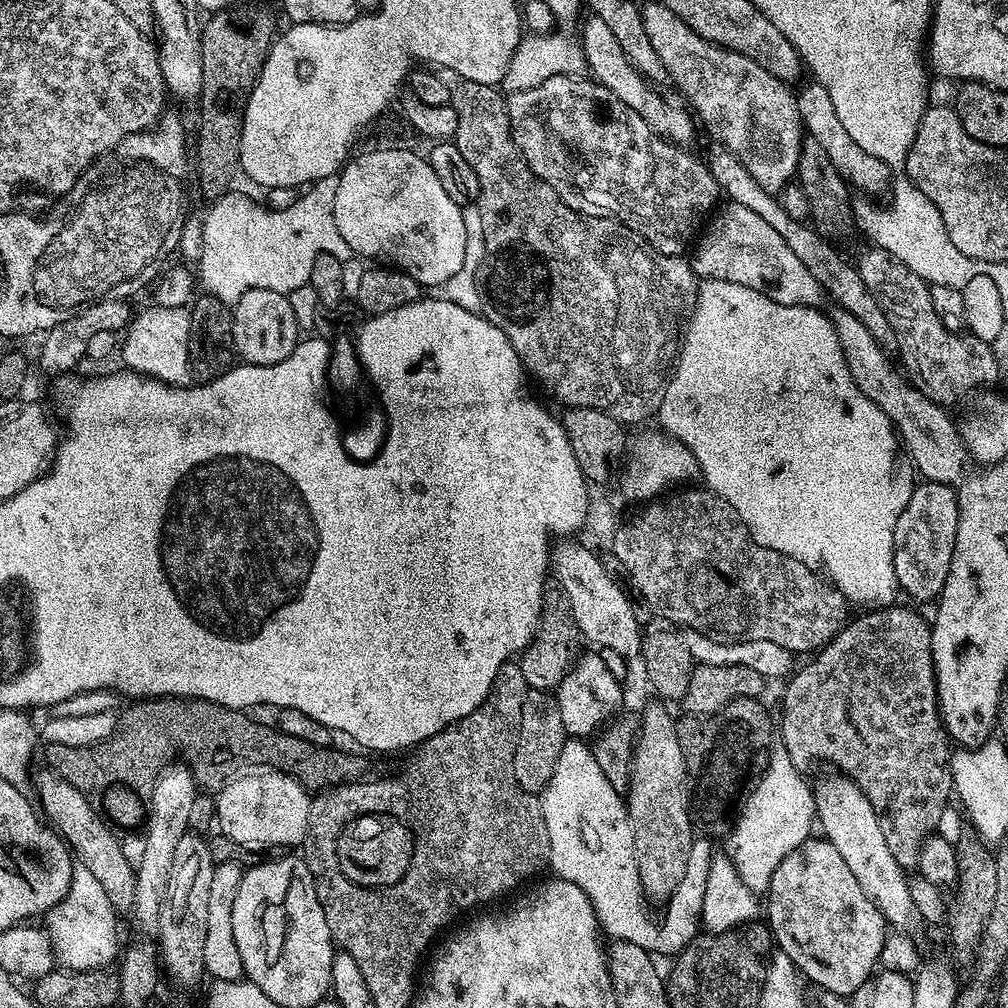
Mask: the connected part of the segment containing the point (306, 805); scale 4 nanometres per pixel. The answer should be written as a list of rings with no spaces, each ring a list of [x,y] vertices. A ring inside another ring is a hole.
[[[256,770],[253,774],[245,774],[240,784],[234,784],[233,788],[222,790],[216,799],[216,820],[220,828],[236,844],[245,844],[248,848],[260,848],[266,850],[270,846],[286,846],[291,849],[303,841],[308,832],[308,815],[310,814],[309,789],[296,781],[295,775],[284,770]]]

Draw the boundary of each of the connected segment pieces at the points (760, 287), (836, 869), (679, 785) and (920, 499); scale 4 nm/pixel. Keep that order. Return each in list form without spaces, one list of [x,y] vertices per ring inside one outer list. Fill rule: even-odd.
[[[733,203],[727,207],[721,207],[711,217],[712,225],[710,220],[703,229],[704,237],[702,232],[695,241],[696,249],[695,244],[691,249],[693,277],[704,282],[750,286],[752,292],[766,294],[767,300],[782,306],[802,304],[806,308],[819,309],[820,303],[826,300],[825,290],[818,278],[814,278],[814,274],[810,274],[806,265],[790,251],[790,246],[786,246],[786,241],[760,215],[754,214],[754,210],[746,210],[746,206]]]
[[[809,838],[797,846],[774,870],[770,886],[766,893],[768,899],[768,917],[766,923],[771,931],[775,947],[785,952],[787,959],[796,967],[801,977],[813,980],[817,989],[833,992],[836,996],[852,998],[852,995],[873,975],[872,967],[880,964],[886,939],[886,921],[884,915],[874,906],[874,902],[858,884],[858,878],[850,874],[850,866],[834,850],[827,838]]]
[[[648,708],[644,712],[644,720],[642,716],[642,723],[638,728],[638,739],[636,742],[636,750],[632,754],[632,777],[628,779],[628,791],[626,793],[626,807],[628,810],[628,821],[632,824],[632,833],[634,834],[634,850],[636,851],[636,861],[638,862],[638,878],[640,879],[640,887],[642,889],[643,895],[645,897],[648,896],[652,900],[660,900],[660,902],[666,902],[669,900],[672,894],[674,894],[674,890],[677,890],[678,884],[682,881],[683,874],[686,873],[686,864],[689,861],[690,848],[692,846],[692,842],[694,839],[694,825],[692,823],[692,813],[688,811],[688,775],[686,774],[686,758],[682,758],[682,746],[678,742],[678,734],[676,733],[676,725],[677,721],[675,719],[672,720],[672,716],[667,712],[664,708]]]
[[[923,481],[915,485],[906,510],[894,530],[894,570],[897,585],[918,600],[939,597],[949,576],[954,542],[957,540],[957,498],[951,485]]]

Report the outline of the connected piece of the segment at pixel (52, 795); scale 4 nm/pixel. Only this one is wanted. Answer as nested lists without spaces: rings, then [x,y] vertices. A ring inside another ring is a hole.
[[[43,771],[37,776],[35,773],[34,776],[36,792],[40,795],[41,805],[39,804],[39,807],[42,812],[42,807],[44,807],[43,815],[55,826],[64,842],[70,845],[75,859],[83,868],[90,870],[90,874],[94,874],[94,878],[98,878],[98,882],[102,882],[102,890],[106,890],[106,898],[110,898],[117,913],[127,913],[134,902],[136,870],[130,866],[130,862],[126,862],[126,857],[122,854],[121,837],[109,827],[105,817],[92,803],[78,790],[74,790],[74,786],[70,786],[70,782],[63,780],[54,771]]]

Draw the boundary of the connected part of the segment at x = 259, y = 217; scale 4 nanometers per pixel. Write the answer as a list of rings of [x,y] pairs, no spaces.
[[[339,175],[327,176],[317,180],[315,184],[305,187],[297,195],[296,201],[286,210],[277,212],[269,210],[263,203],[255,204],[248,196],[237,190],[229,190],[215,201],[202,219],[202,254],[198,261],[200,280],[204,283],[204,292],[218,298],[223,304],[234,306],[246,290],[274,290],[290,293],[298,290],[298,286],[308,283],[314,260],[320,254],[330,254],[343,262],[353,259],[354,253],[346,246],[346,238],[338,234],[338,226],[334,226],[334,194],[338,194]]]

